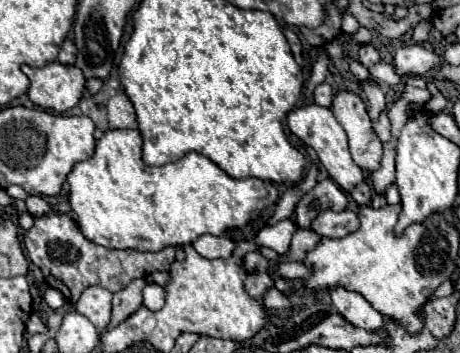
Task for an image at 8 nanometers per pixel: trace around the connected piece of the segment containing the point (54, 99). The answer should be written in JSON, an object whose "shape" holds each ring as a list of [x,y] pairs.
{"shape":[[[58,61],[40,69],[22,65],[22,73],[30,79],[28,97],[42,109],[54,109],[58,113],[72,109],[84,93],[84,75],[74,65],[62,65]]]}

